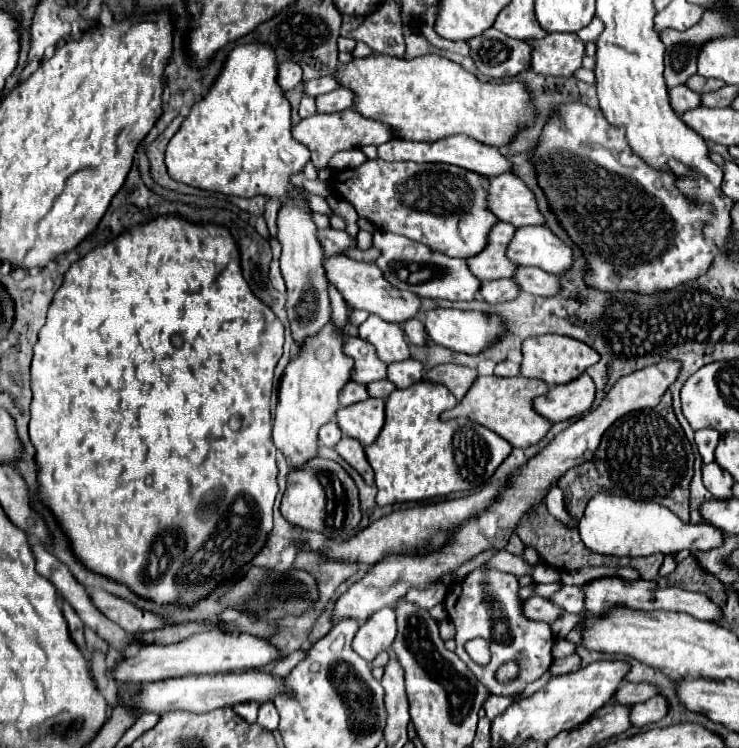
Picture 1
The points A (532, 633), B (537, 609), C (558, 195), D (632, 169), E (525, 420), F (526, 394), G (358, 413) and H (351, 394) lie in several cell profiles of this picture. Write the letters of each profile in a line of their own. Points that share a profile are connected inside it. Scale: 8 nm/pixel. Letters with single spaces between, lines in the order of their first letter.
A
B
C D
E F
G
H

